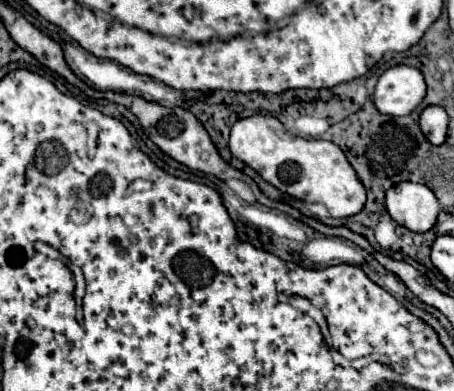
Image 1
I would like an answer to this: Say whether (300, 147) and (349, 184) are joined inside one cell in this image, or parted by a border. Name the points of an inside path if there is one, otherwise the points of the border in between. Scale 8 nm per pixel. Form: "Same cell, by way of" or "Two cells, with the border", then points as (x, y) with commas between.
Same cell, by way of (321, 172)

